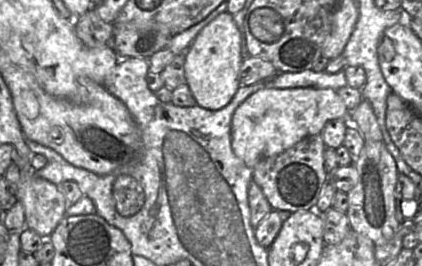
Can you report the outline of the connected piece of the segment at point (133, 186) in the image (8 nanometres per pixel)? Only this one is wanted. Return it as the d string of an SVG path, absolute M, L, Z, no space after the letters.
M122 174L115 179L112 195L116 211L124 217L135 215L144 203L141 184L129 174Z

